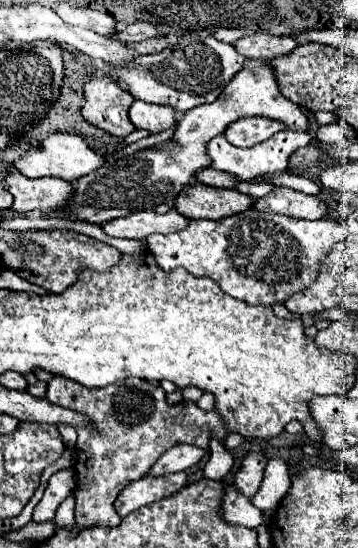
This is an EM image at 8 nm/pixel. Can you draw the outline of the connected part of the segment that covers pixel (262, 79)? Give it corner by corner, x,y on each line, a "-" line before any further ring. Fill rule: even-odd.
248,60
244,68
222,90
216,102
192,108
178,120
176,130
170,138
170,142
174,144
170,150
148,148
132,156
106,162
102,168
82,176
82,180
76,180
78,186
76,186
70,206
58,212
58,216
102,224
120,216
128,216
138,210
152,210
158,204
174,206
174,200
182,192
182,188
196,182
196,174
212,166
210,156
206,152
206,144
214,136
224,134
224,130
232,122
246,116
262,116
262,118
278,120
286,124
286,128
290,130
300,130
300,132
310,130
310,122
306,114
300,110
300,106
282,98
282,94
278,92
278,84
268,62

